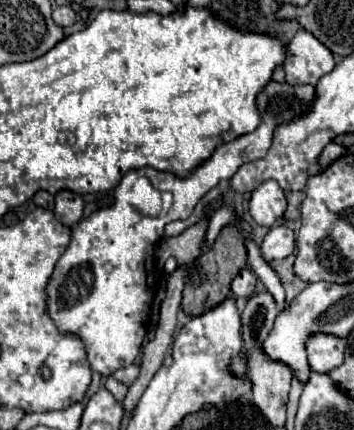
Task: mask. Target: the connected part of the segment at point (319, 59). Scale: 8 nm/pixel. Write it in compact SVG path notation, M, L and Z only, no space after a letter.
M300 29L286 43L286 59L282 65L286 81L292 85L316 85L318 79L334 69L334 57L310 31Z

